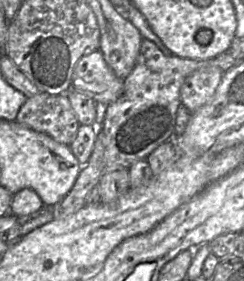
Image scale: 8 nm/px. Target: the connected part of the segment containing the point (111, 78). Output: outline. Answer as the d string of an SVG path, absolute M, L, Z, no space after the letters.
M94 51L77 62L71 89L109 105L123 94L124 80L115 75L100 51Z

